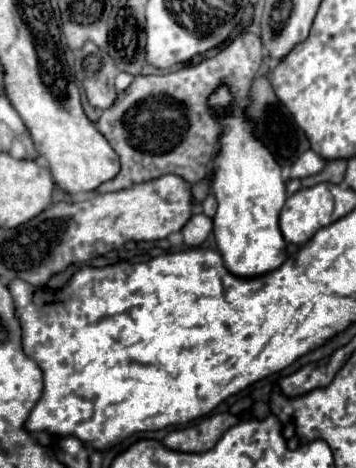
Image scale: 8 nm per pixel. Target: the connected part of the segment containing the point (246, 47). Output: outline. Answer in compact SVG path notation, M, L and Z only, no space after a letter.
M242 33L198 65L168 75L138 75L98 119L98 129L120 155L122 163L118 177L100 185L98 193L120 191L166 173L176 173L188 183L202 181L208 173L208 163L218 151L222 131L226 129L220 123L220 115L208 105L208 97L218 87L226 85L234 97L234 107L240 107L248 99L248 89L262 57L260 37Z

